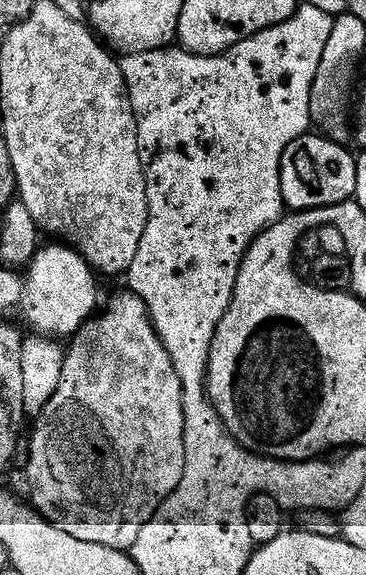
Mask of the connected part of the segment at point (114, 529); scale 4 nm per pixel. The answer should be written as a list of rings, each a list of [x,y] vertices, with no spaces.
[[[119,292],[106,308],[107,305],[92,316],[70,337],[66,345],[61,366],[61,382],[57,382],[57,390],[53,393],[53,398],[49,398],[49,406],[45,406],[45,410],[41,410],[41,414],[33,420],[35,429],[31,432],[31,453],[27,456],[27,484],[31,487],[30,503],[50,524],[65,530],[65,534],[81,542],[93,542],[97,546],[109,546],[118,552],[127,552],[133,542],[137,542],[141,526],[153,519],[160,506],[169,498],[169,494],[177,490],[181,474],[185,474],[185,406],[181,378],[177,378],[177,370],[169,358],[169,350],[165,350],[154,322],[151,321],[148,301],[144,297],[142,300],[141,297],[134,296],[131,292]]]

